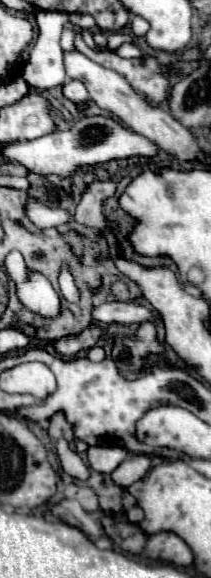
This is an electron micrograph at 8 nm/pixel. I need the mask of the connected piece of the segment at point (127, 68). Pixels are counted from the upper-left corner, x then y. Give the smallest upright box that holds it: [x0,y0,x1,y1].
[75,31,169,103]

